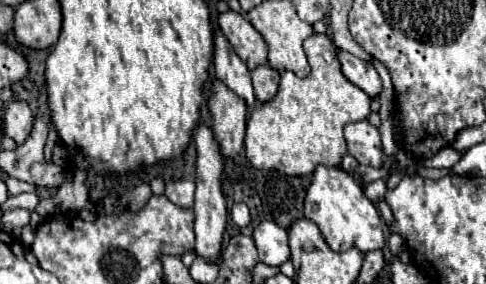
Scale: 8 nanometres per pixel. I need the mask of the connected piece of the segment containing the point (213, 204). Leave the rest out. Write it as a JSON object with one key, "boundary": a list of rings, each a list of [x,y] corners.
{"boundary":[[[201,123],[195,131],[195,145],[197,145],[197,189],[195,189],[195,253],[209,259],[217,261],[221,253],[221,241],[223,241],[223,231],[227,227],[227,201],[221,193],[221,171],[223,171],[223,159],[219,153],[219,145],[215,141],[213,129],[205,123]]]}

